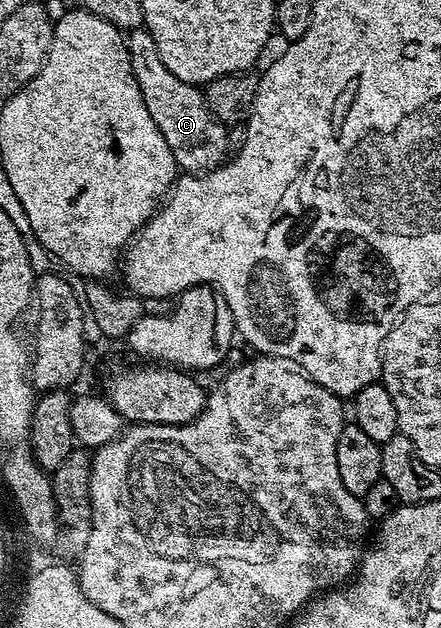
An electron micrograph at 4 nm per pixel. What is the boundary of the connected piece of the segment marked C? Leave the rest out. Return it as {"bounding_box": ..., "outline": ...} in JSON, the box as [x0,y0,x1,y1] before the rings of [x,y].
{"bounding_box":[125,27,229,174],"outline":[[[146,27],[130,29],[125,39],[133,78],[137,78],[137,86],[141,86],[141,98],[145,98],[153,122],[157,122],[157,130],[161,130],[165,142],[169,142],[176,165],[187,174],[202,174],[219,167],[229,152],[221,135],[225,126],[207,109],[202,91],[196,85],[177,78],[177,74],[172,74],[169,66],[161,62],[161,54],[157,54],[157,46]]]}

